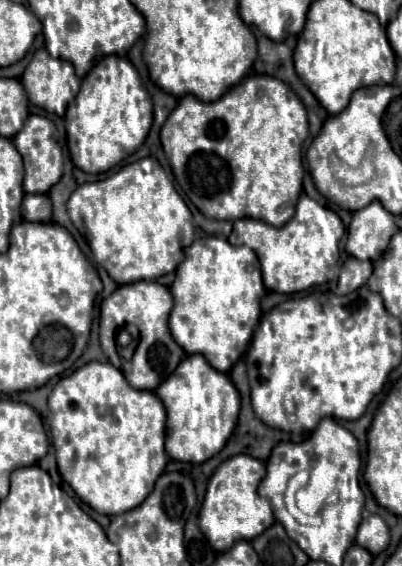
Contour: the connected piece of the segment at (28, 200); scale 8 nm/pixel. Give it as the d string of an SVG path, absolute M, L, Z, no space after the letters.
M27 193L23 197L23 219L25 221L51 221L51 201L47 195Z

